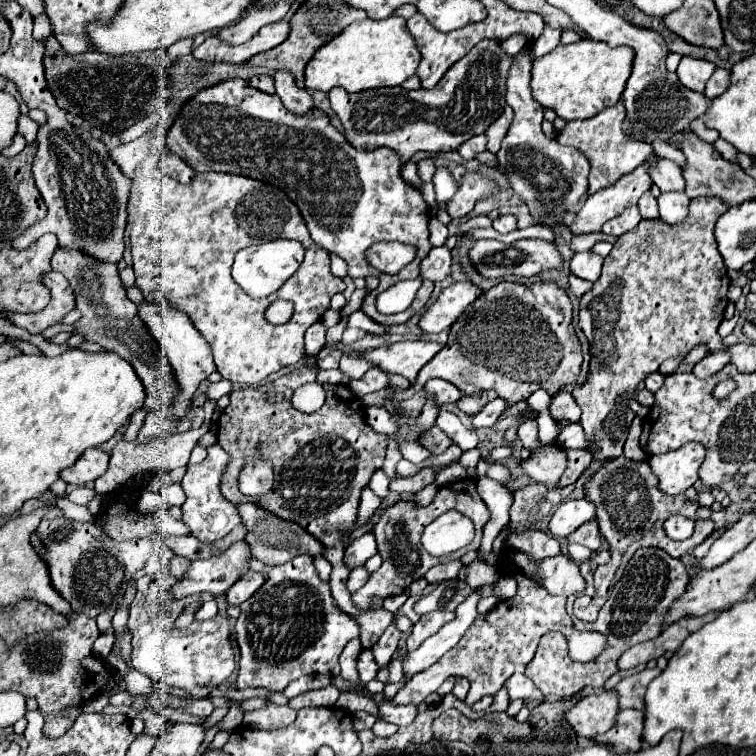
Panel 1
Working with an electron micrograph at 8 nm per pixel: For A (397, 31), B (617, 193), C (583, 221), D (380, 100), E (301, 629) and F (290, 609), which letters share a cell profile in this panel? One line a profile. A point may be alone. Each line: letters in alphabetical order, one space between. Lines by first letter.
A
B C
D
E F

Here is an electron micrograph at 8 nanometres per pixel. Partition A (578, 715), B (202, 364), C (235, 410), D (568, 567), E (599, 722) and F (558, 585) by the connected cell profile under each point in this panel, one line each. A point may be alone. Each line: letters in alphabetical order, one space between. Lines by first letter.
A E
B
C
D F

